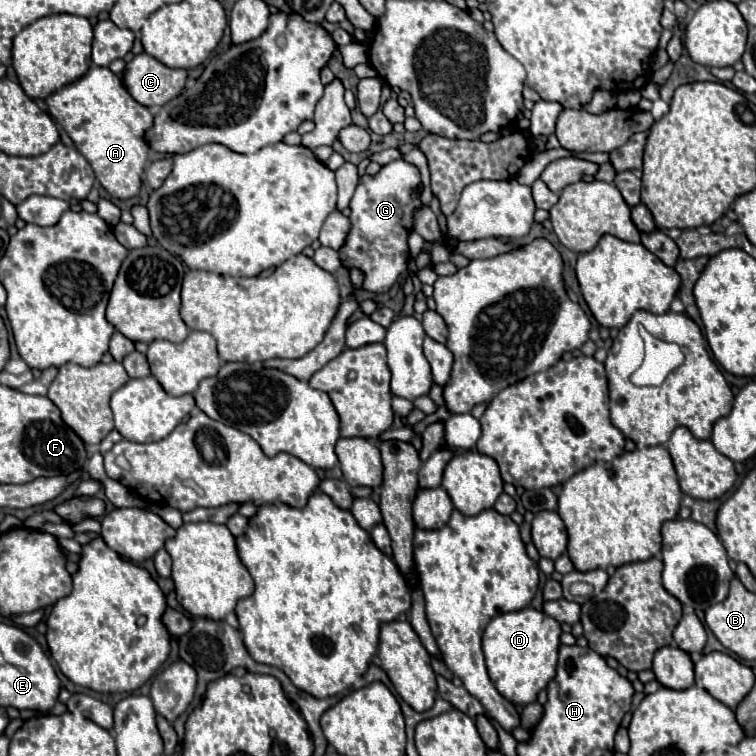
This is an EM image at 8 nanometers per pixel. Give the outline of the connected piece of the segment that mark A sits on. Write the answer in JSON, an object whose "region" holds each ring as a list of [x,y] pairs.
{"region":[[[92,64],[84,78],[48,96],[46,104],[50,114],[68,132],[78,152],[90,162],[102,188],[118,200],[138,196],[150,152],[144,134],[152,126],[154,118],[148,108],[138,104],[126,92],[120,76],[116,76],[110,68],[98,68]]]}

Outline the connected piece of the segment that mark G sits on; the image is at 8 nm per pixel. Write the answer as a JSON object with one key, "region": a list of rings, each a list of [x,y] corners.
{"region":[[[394,160],[382,166],[374,176],[364,174],[356,186],[350,200],[350,232],[340,248],[340,260],[344,268],[358,268],[364,274],[362,286],[368,292],[388,292],[398,276],[408,268],[408,236],[414,226],[414,210],[422,206],[418,186],[420,172],[406,160]]]}

